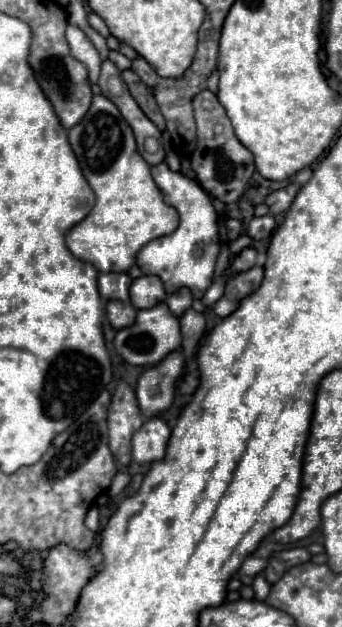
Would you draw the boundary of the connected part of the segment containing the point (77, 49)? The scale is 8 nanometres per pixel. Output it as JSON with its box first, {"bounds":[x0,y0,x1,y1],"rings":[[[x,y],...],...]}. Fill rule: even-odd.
{"bounds":[66,23,102,83],"rings":[[[68,23],[68,27],[66,27],[66,39],[70,45],[72,57],[82,61],[88,67],[90,81],[96,83],[98,75],[100,75],[100,65],[102,65],[102,59],[100,59],[96,47],[90,43],[90,39],[84,35],[84,31],[72,23]]]}

